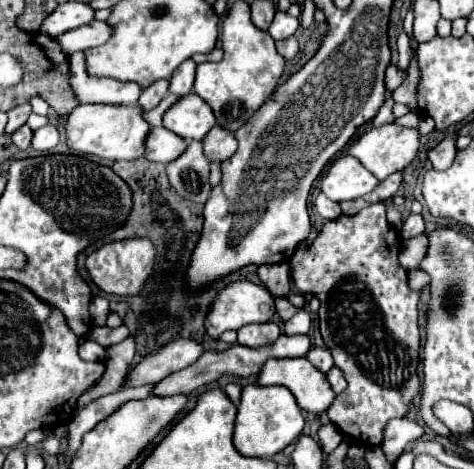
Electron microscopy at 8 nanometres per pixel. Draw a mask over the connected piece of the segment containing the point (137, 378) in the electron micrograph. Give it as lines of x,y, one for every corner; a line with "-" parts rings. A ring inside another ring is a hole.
176,338
158,350
146,354
126,376
122,388
138,388
148,384
158,384
164,376
182,370
196,362
202,354
202,346
194,340

